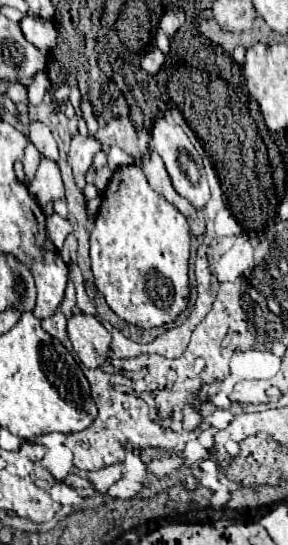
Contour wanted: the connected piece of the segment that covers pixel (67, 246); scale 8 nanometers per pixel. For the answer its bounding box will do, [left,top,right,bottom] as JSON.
[61,234,77,264]

